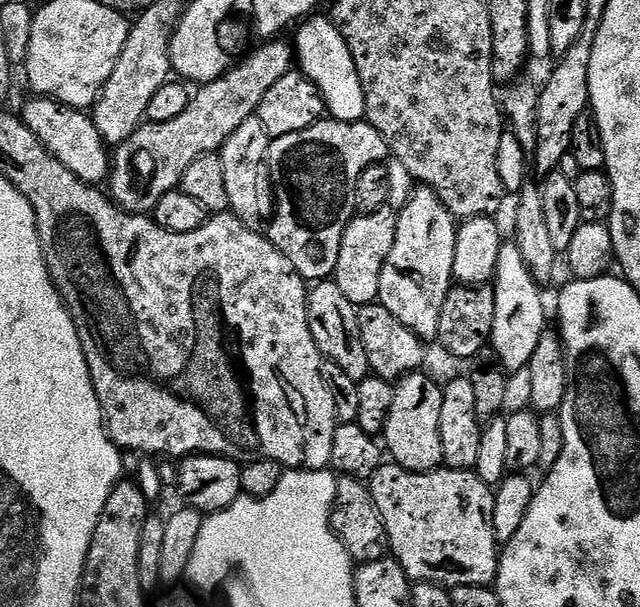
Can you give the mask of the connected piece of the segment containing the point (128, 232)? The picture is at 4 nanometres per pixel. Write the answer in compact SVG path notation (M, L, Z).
M108 197L104 198L104 211L108 211L104 219L100 219L100 215L92 219L88 211L76 211L76 207L60 211L60 215L56 215L56 223L52 223L52 239L48 239L48 235L40 235L40 244L43 250L48 247L44 252L48 273L78 329L92 384L104 410L108 435L117 447L125 452L141 451L144 457L168 454L164 456L176 461L189 455L223 455L225 459L235 459L241 465L257 459L273 459L285 469L325 470L332 462L338 420L334 397L330 397L330 389L326 389L326 381L322 381L322 356L310 333L309 288L298 269L290 265L290 257L283 255L269 242L267 234L260 232L259 235L256 227L247 227L231 213L213 214L193 232L174 232L162 229L155 218L148 215L130 215L127 211L121 211Z

